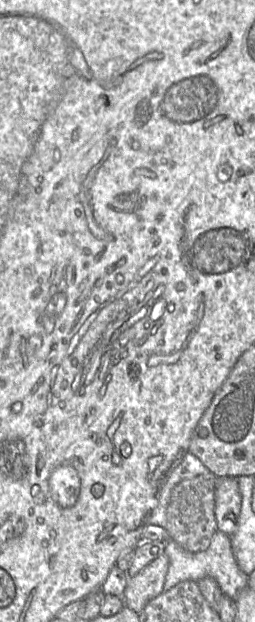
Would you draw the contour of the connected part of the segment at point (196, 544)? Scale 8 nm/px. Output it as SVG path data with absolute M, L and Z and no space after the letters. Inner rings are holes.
M196 476L182 480L172 489L166 509L165 529L171 540L189 552L198 553L209 547L211 538L217 531L213 479Z

